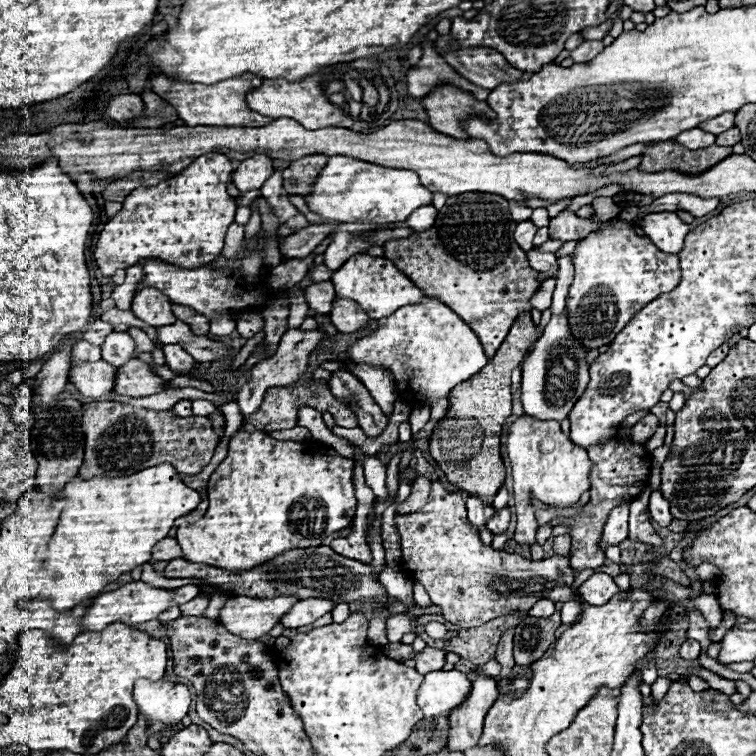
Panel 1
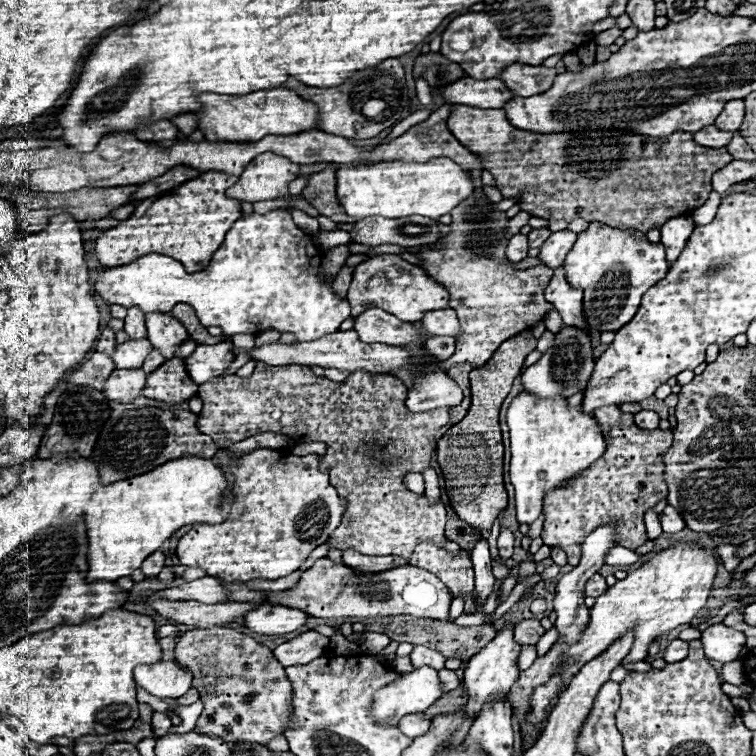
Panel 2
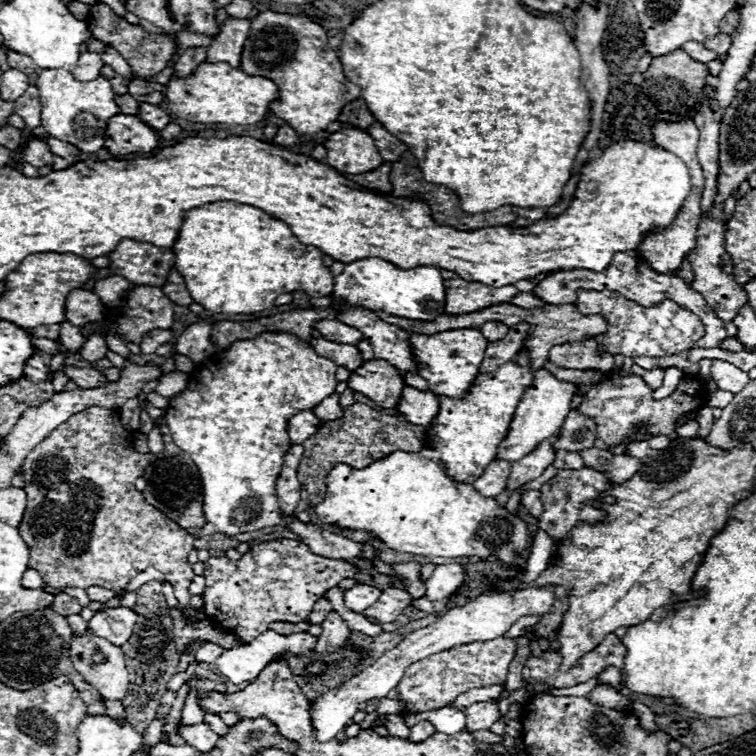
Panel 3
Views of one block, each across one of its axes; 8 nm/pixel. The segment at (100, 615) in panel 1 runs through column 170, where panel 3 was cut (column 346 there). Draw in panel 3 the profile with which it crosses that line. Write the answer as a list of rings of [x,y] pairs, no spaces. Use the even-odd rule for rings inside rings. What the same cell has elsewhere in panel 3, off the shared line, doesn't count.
[[[356,584],[348,590],[344,590],[344,604],[354,612],[364,612],[380,598],[380,594],[382,594],[382,590],[378,590],[374,586]]]

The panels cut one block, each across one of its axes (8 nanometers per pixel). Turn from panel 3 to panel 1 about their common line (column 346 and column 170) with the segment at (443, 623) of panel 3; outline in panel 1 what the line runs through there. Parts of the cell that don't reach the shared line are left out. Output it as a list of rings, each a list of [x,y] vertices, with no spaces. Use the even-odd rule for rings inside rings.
[[[136,680],[136,704],[146,714],[150,722],[160,722],[162,726],[176,726],[186,718],[190,706],[190,692],[186,684],[176,684],[168,680]]]

